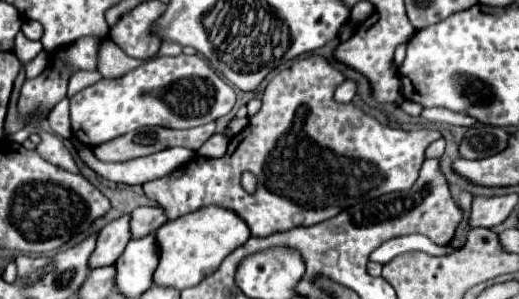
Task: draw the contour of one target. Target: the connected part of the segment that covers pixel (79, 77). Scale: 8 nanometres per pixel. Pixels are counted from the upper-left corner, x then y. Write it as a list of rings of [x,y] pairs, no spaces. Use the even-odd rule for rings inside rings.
[[[75,72],[75,74],[71,76],[67,96],[69,96],[69,98],[73,98],[77,92],[81,92],[81,90],[85,90],[85,88],[93,86],[93,84],[95,84],[95,82],[99,82],[101,78],[103,78],[103,76],[101,76],[99,72]]]

